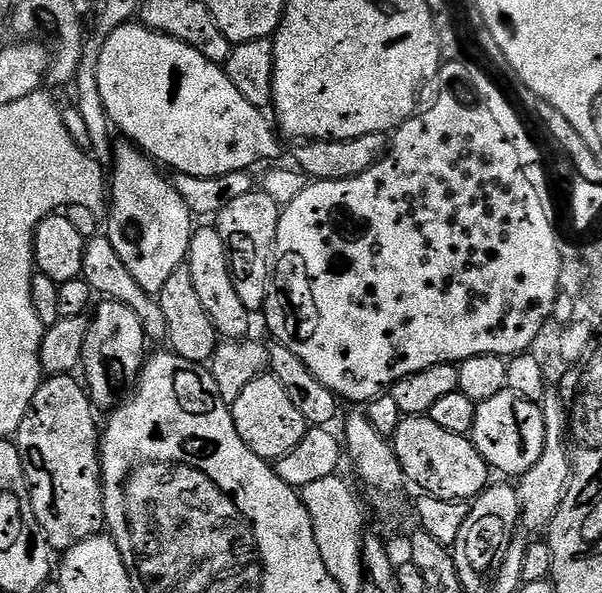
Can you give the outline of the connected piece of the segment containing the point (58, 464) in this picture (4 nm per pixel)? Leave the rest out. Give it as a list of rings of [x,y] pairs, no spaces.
[[[70,374],[43,379],[32,398],[26,416],[16,433],[18,453],[24,466],[26,484],[30,487],[32,510],[51,549],[65,550],[103,531],[106,515],[102,505],[102,457],[100,424],[94,421],[96,409],[83,385]]]

